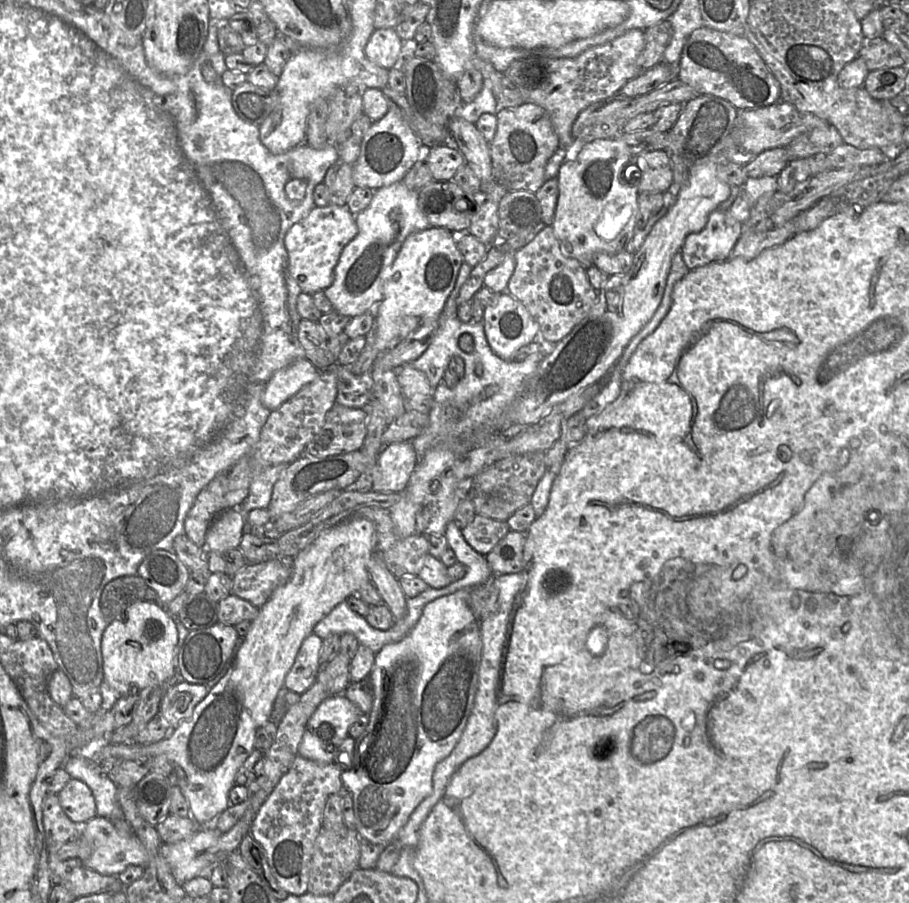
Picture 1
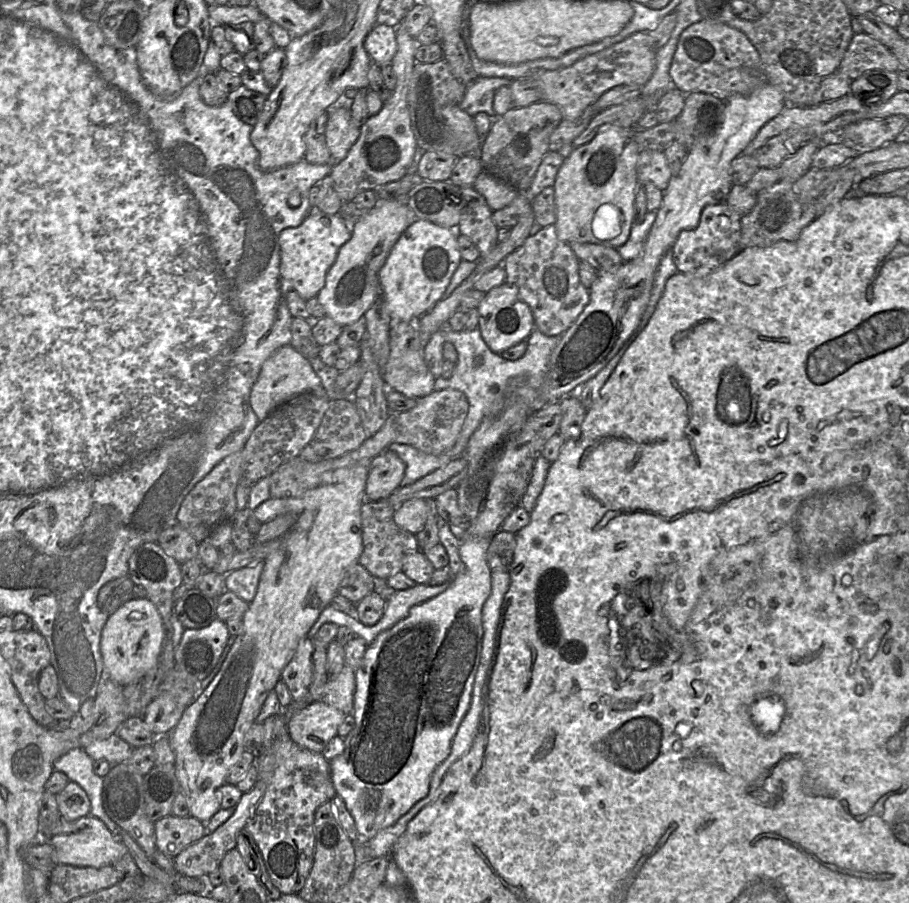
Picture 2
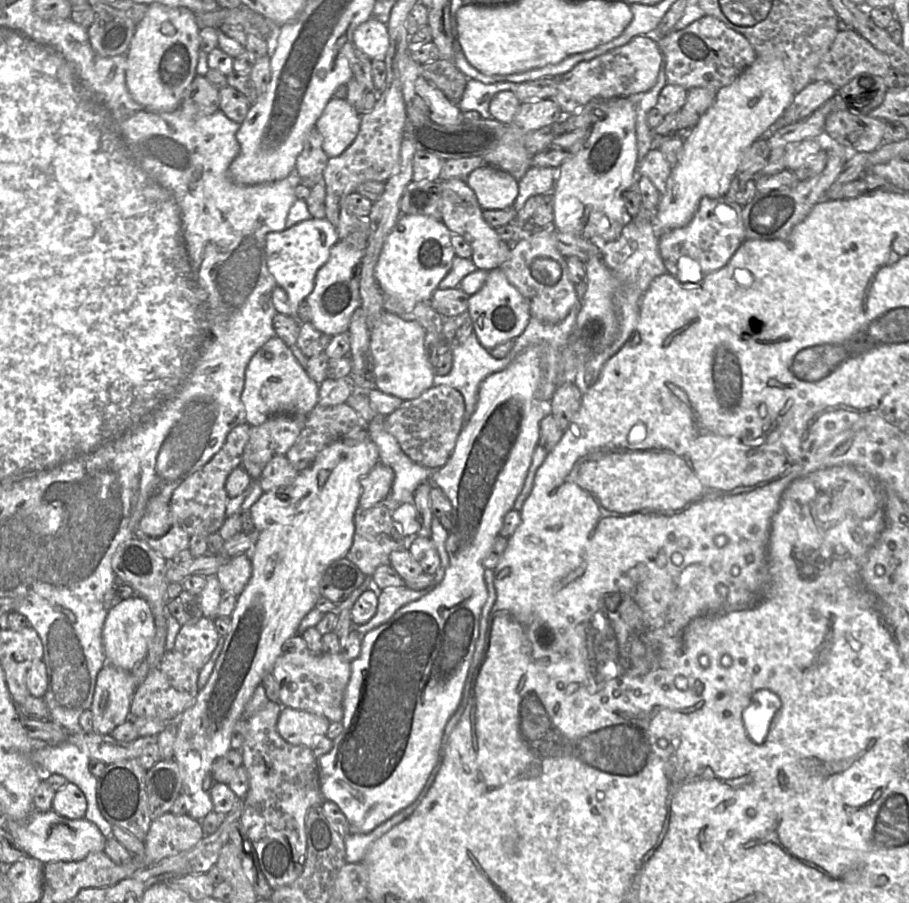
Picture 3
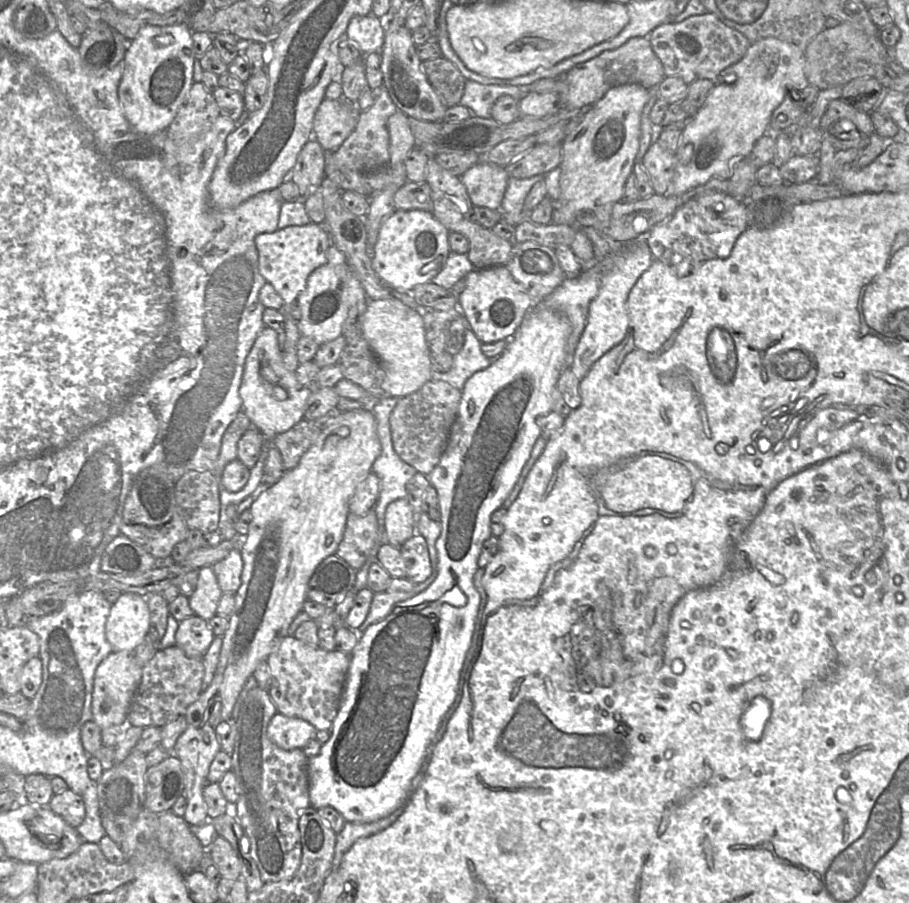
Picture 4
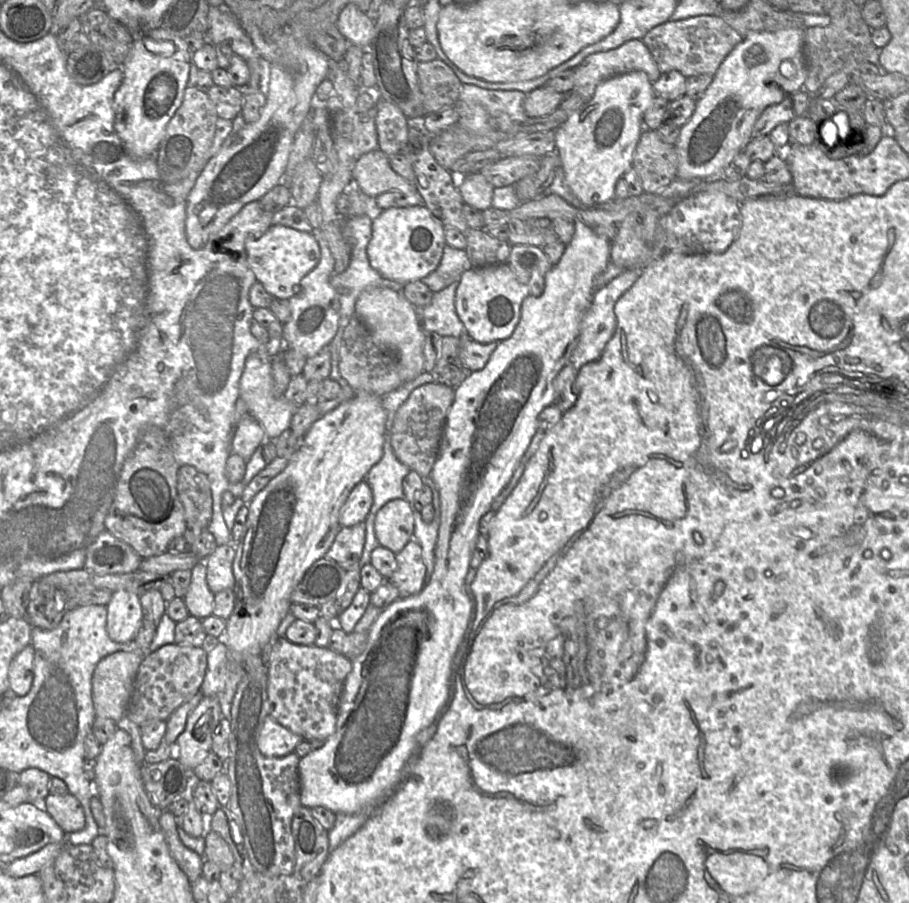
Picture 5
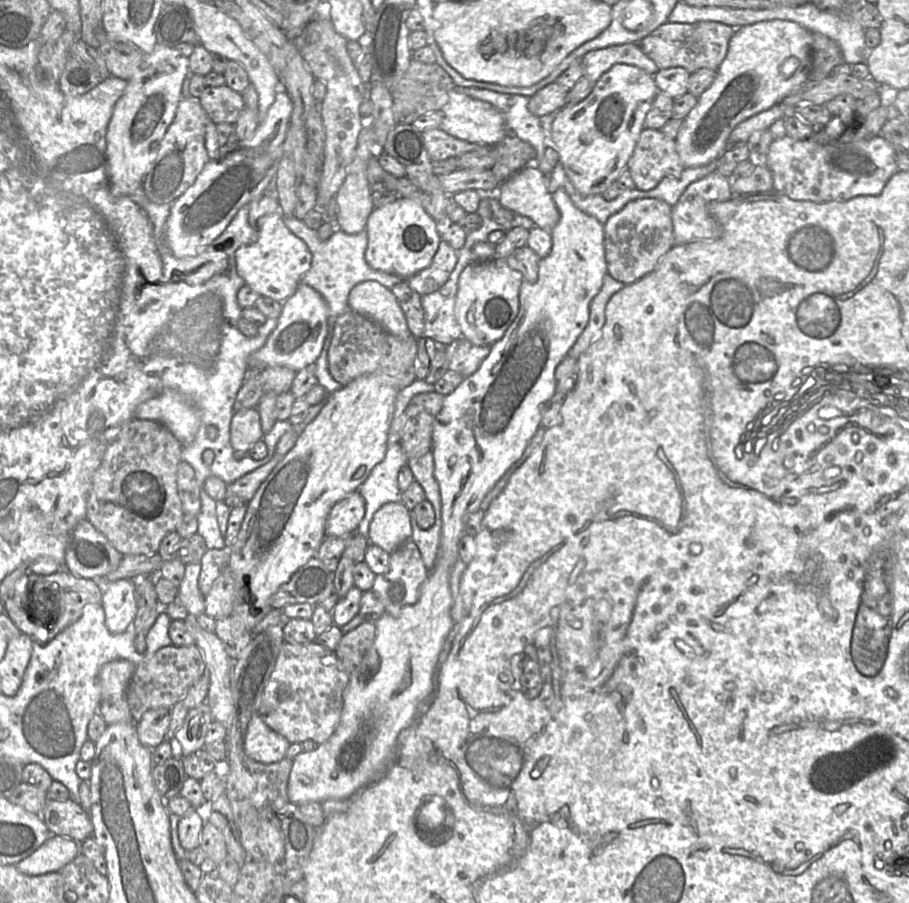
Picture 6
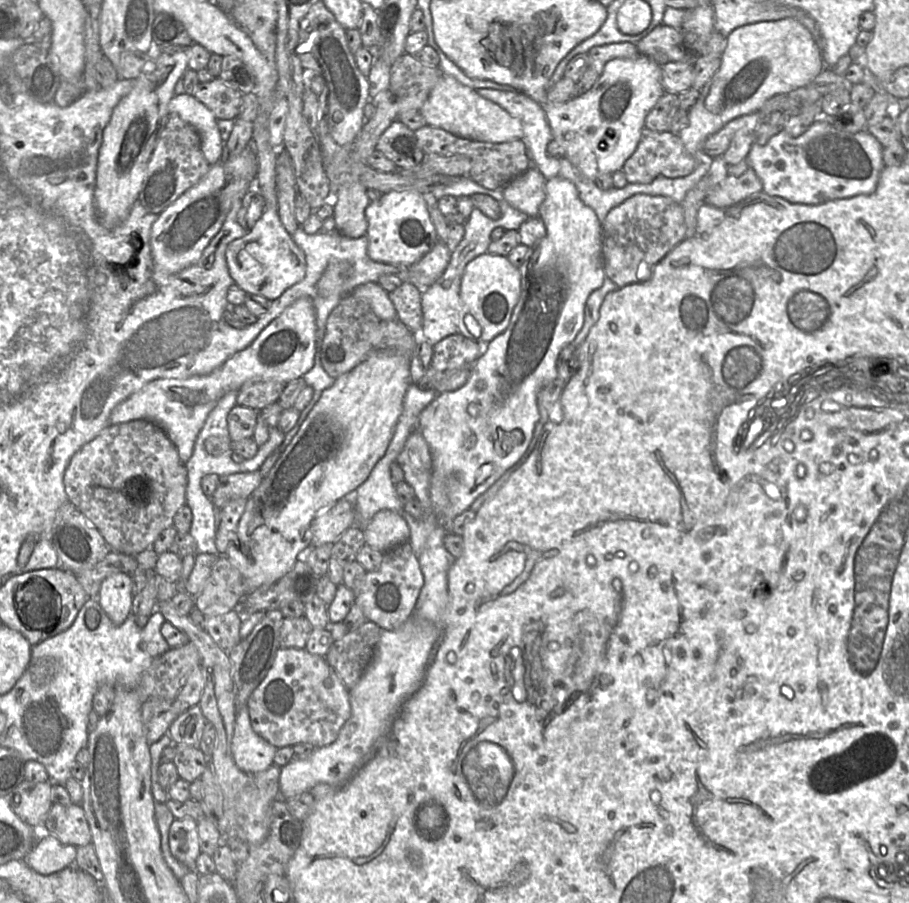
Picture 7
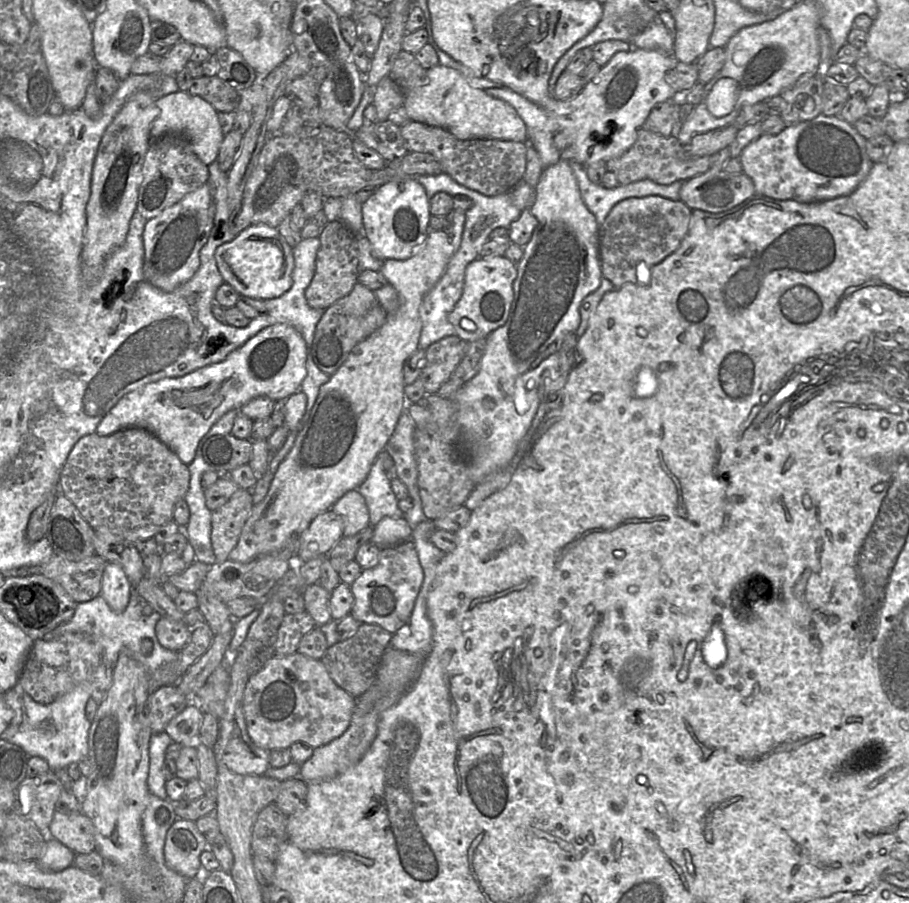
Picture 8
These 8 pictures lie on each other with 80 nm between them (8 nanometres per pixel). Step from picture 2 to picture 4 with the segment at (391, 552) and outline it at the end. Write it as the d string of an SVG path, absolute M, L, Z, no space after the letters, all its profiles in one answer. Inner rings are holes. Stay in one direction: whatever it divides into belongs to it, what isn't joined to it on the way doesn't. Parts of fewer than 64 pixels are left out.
M373 510L361 516L349 513L336 555L359 570L369 557L376 557L379 547L384 543L383 529Z

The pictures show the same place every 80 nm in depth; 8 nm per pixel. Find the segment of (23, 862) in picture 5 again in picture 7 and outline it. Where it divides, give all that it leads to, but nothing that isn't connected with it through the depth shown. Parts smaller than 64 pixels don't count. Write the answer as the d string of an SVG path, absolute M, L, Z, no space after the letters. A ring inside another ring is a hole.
M41 834L24 858L25 863L41 875L50 875L75 862L77 847L61 843L52 834Z

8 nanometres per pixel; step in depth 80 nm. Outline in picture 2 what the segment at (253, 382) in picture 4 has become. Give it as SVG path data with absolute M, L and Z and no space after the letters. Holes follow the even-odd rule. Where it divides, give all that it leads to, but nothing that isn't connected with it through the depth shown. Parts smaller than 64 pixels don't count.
M285 345L276 350L263 364L261 371L253 384L249 402L261 422L277 407L305 392L323 393L321 379L315 372L310 361L298 350Z

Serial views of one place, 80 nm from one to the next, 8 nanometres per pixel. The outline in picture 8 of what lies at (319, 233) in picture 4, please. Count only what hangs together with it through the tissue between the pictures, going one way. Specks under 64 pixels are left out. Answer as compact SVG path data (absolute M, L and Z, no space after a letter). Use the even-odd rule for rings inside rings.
M251 224L234 239L219 246L215 260L224 283L232 286L241 296L259 300L277 298L293 283L293 248L280 235L278 228L266 224Z

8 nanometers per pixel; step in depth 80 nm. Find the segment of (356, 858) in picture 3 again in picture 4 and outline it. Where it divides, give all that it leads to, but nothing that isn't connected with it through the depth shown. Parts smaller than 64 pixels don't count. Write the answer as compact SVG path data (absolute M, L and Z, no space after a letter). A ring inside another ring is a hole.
M408 802L397 808L390 815L374 822L347 822L343 830L337 834L336 846L333 859L333 870L339 868L344 854L351 848L351 846L362 838L369 837L379 833L393 824L398 817L403 813Z

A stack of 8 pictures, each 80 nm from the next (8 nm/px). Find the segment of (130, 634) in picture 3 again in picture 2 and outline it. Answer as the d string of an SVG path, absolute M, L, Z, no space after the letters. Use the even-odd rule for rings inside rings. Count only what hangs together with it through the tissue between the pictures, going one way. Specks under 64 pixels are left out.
M150 600L127 601L108 617L102 630L100 651L106 675L123 687L142 679L158 664L165 637L162 617Z

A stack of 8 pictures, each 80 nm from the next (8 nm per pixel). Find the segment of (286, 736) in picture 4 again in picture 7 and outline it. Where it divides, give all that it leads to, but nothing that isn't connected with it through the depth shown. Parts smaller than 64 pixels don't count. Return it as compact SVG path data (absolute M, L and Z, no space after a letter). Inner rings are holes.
M247 704L236 713L231 749L237 767L246 773L257 773L274 764L277 748L252 729Z

